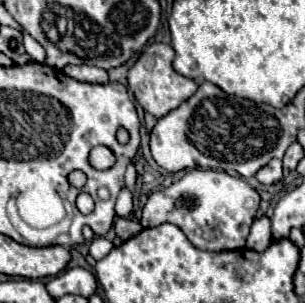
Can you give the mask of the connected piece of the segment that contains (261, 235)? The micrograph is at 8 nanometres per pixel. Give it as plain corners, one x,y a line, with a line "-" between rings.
267,217
255,219
251,225
251,233
247,237
247,249
253,251
265,251
271,245
271,221

